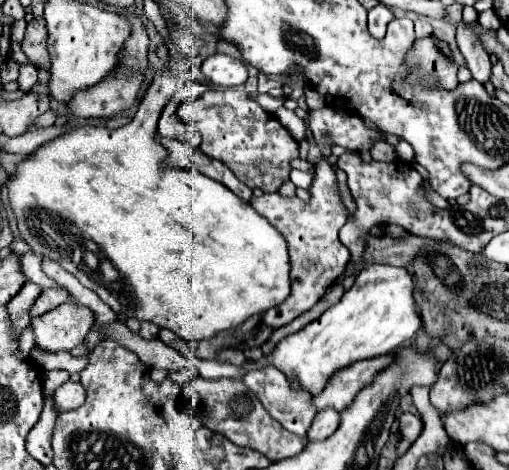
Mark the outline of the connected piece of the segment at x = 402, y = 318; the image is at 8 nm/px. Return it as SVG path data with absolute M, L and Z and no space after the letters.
M368 264L356 276L356 282L350 290L344 292L338 304L328 308L318 320L306 324L300 332L282 338L270 354L264 354L260 360L248 360L244 366L220 364L214 360L192 358L192 366L200 372L202 378L220 380L220 378L242 378L242 374L266 366L278 368L288 380L296 380L312 396L324 390L326 380L332 378L342 368L352 366L354 362L390 354L398 346L412 340L420 328L418 306L412 296L414 284L406 268L390 264Z

